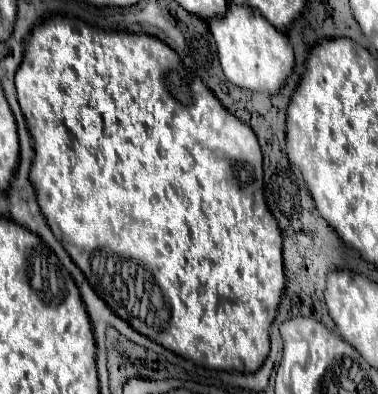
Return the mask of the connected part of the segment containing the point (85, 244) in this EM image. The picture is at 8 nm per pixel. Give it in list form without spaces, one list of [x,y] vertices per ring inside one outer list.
[[[52,17],[34,27],[24,47],[24,61],[16,73],[16,91],[28,129],[34,137],[36,157],[32,163],[30,179],[38,193],[42,215],[46,217],[54,237],[62,243],[72,261],[82,269],[98,297],[136,331],[140,323],[144,335],[168,351],[194,361],[196,365],[218,371],[254,373],[262,367],[270,351],[268,329],[276,317],[278,303],[286,287],[282,267],[282,233],[276,219],[270,215],[262,187],[262,153],[256,135],[236,115],[228,113],[214,93],[196,77],[196,95],[190,89],[188,77],[182,69],[180,57],[160,39],[150,35],[134,35],[120,31],[102,31],[84,25],[80,19]]]

